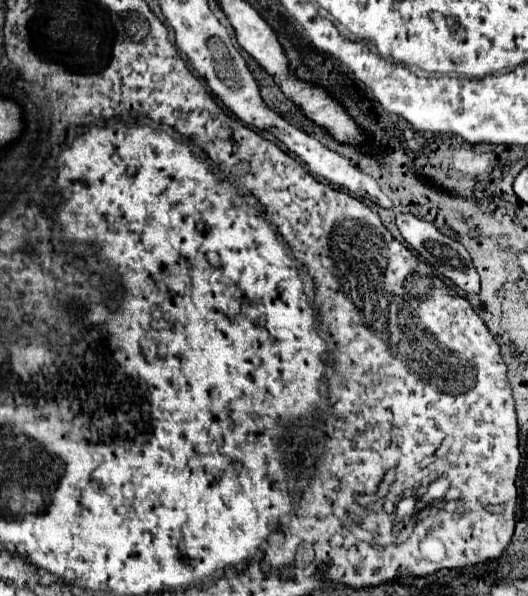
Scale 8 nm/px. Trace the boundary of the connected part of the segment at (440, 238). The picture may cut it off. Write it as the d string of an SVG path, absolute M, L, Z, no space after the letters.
M399 213L395 217L395 223L397 223L403 239L411 245L411 249L415 249L429 265L433 265L439 273L443 273L447 279L451 279L463 291L467 291L467 293L479 293L479 273L477 273L477 269L475 269L475 265L473 265L467 249L459 241L449 239L447 235L439 233L431 223L427 223L423 219L417 219L411 213Z

